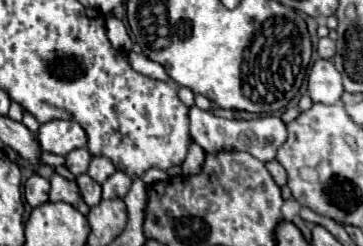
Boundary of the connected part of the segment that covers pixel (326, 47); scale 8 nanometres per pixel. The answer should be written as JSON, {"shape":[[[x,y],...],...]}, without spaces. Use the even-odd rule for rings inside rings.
{"shape":[[[319,38],[319,44],[317,44],[317,52],[321,58],[325,60],[331,60],[335,56],[335,42],[331,38]]]}

